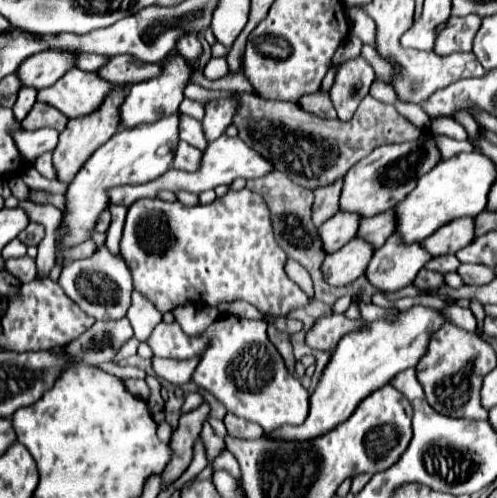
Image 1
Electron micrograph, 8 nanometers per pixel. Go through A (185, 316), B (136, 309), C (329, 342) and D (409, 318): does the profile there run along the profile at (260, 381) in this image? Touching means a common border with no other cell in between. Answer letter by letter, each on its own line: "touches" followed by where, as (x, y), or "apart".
A: touches (199, 332)
B: touches (153, 330)
C: apart
D: touches (295, 424)

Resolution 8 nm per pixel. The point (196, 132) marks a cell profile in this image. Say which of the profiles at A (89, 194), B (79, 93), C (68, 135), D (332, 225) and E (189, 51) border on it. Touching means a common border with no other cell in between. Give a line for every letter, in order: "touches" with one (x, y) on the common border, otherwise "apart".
A: touches (178, 127)
B: apart
C: apart
D: apart
E: apart

